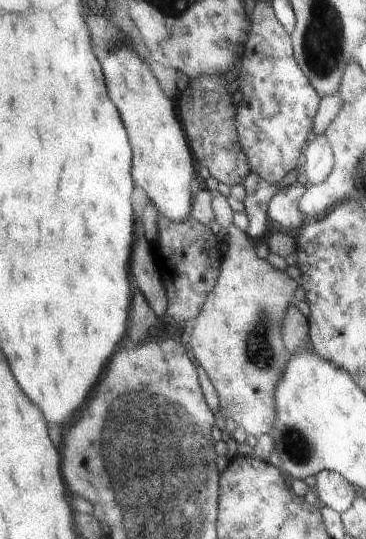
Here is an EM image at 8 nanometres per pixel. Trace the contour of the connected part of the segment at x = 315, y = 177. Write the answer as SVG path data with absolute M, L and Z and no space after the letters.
M327 133L317 136L305 150L302 175L309 183L324 183L335 170L336 155Z

